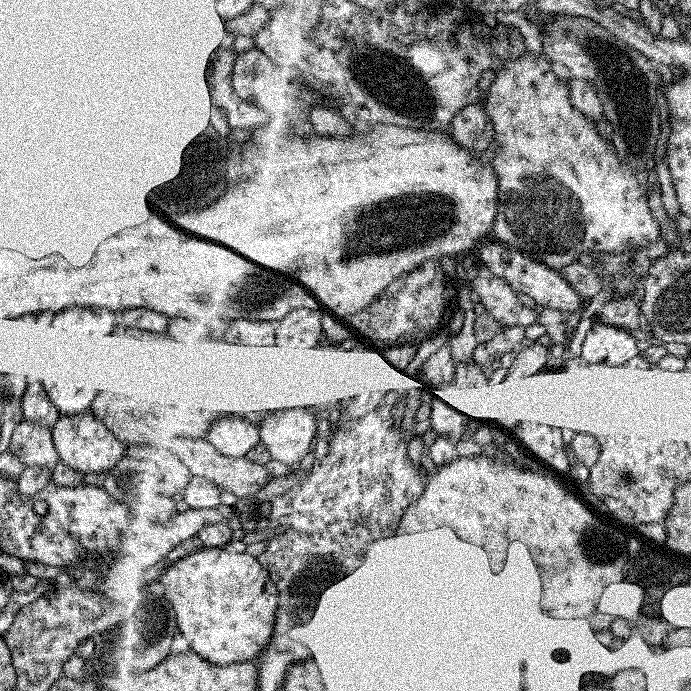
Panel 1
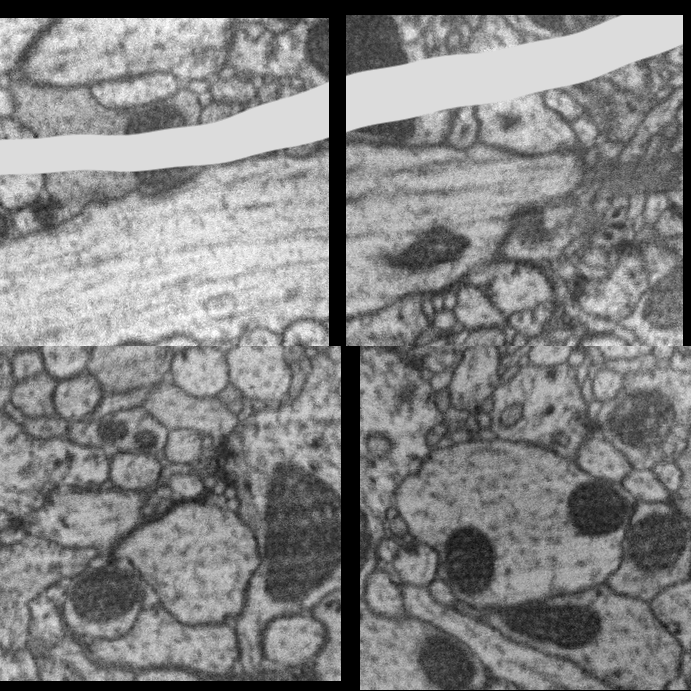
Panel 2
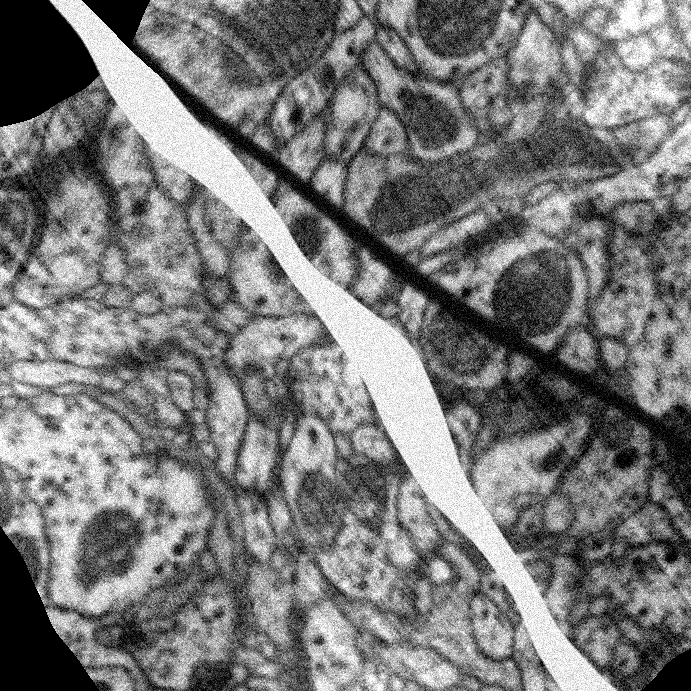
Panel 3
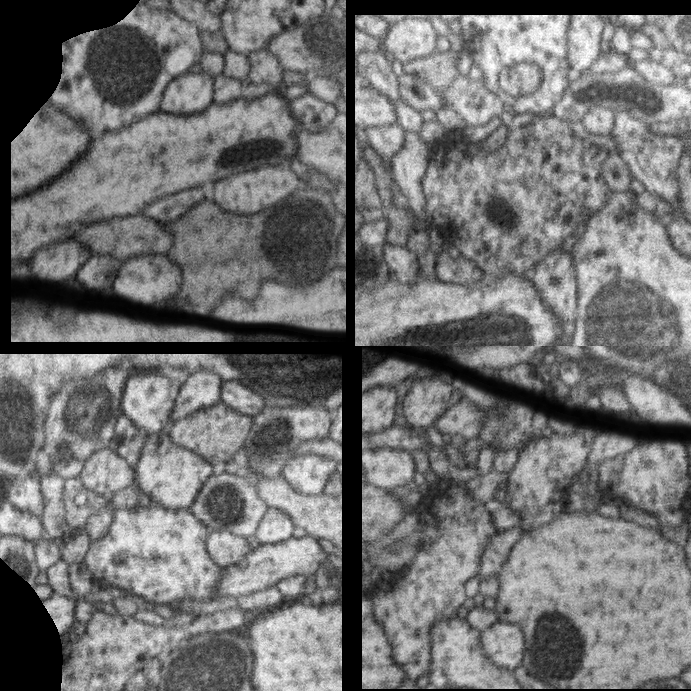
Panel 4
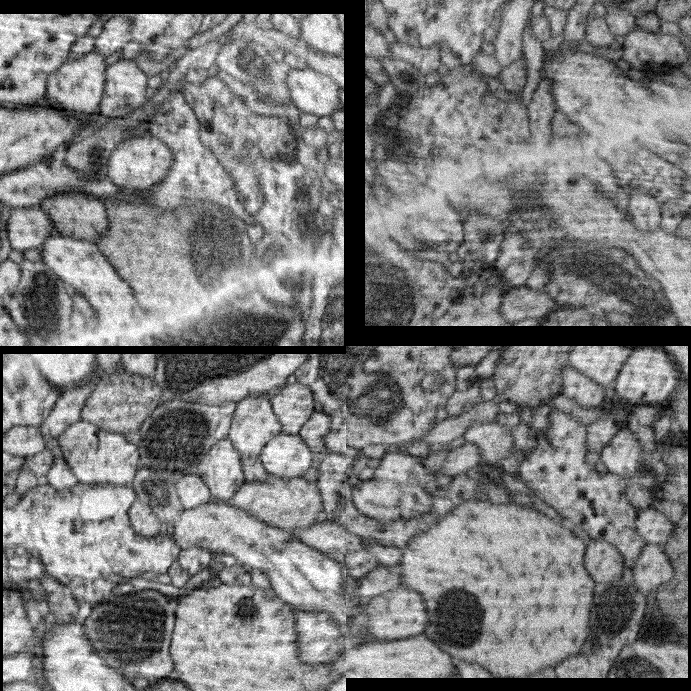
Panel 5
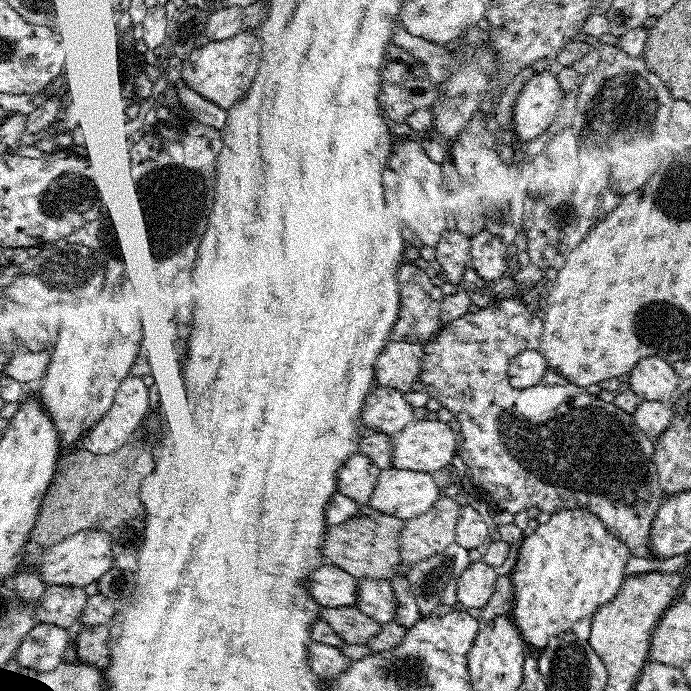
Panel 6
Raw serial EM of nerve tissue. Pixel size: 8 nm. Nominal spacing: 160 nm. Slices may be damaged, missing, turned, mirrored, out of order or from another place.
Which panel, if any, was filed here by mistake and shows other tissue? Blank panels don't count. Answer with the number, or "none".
3

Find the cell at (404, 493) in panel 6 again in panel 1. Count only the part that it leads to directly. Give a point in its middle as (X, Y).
(233, 437)

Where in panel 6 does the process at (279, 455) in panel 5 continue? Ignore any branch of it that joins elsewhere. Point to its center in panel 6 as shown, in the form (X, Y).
(425, 446)

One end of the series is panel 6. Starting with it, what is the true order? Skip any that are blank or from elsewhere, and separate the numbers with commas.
6, 2, 1, 4, 5

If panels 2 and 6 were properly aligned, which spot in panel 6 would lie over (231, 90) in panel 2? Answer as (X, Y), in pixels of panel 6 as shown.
(176, 333)

